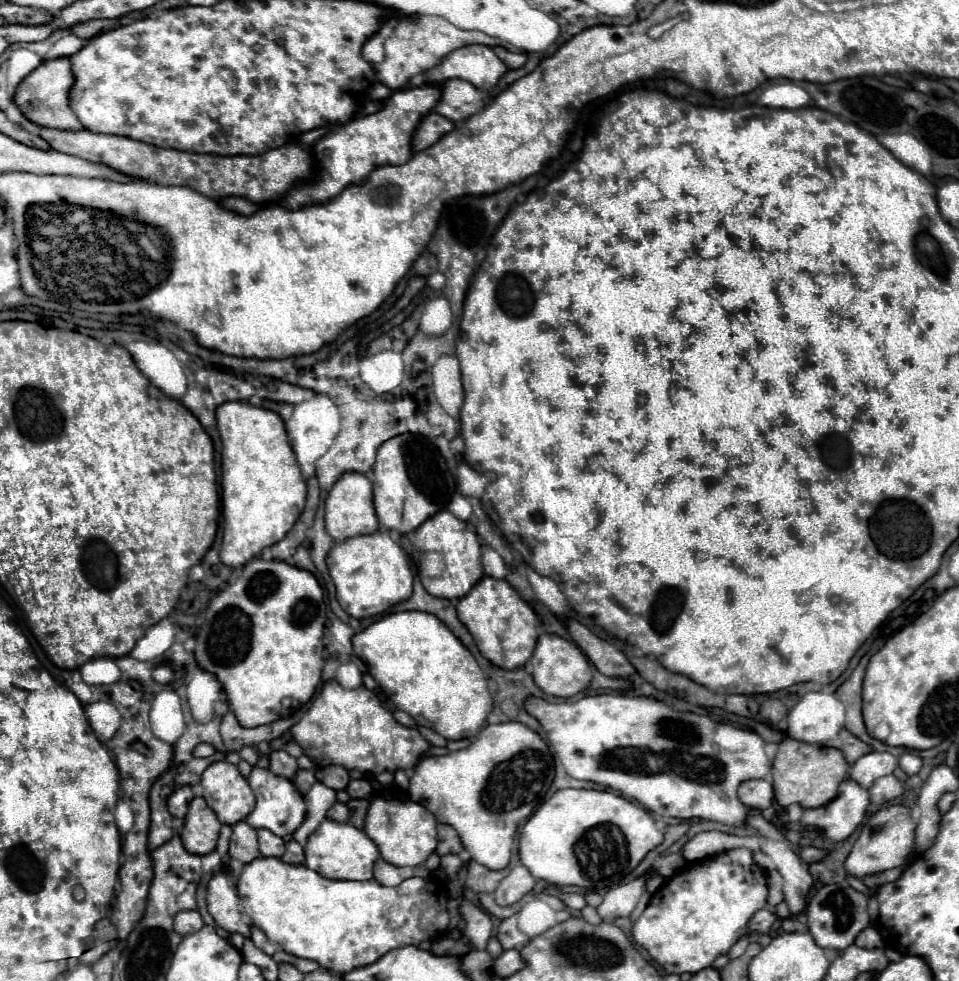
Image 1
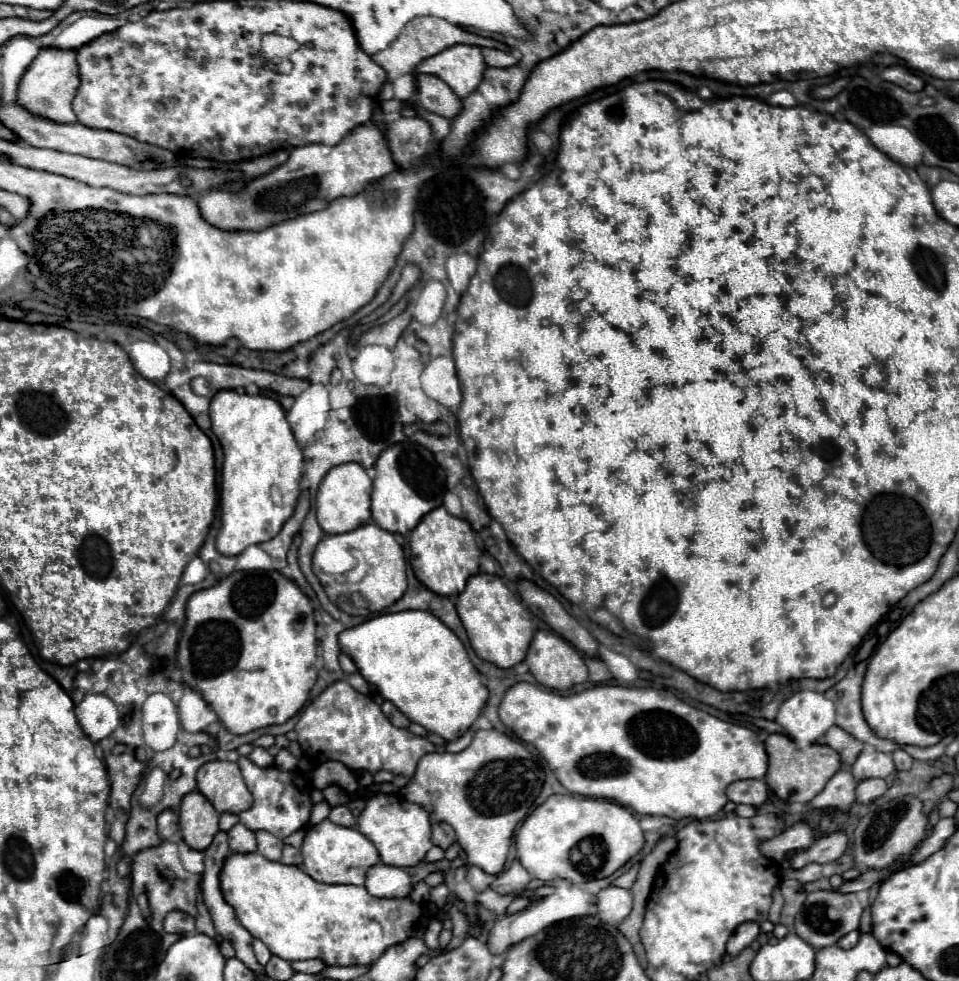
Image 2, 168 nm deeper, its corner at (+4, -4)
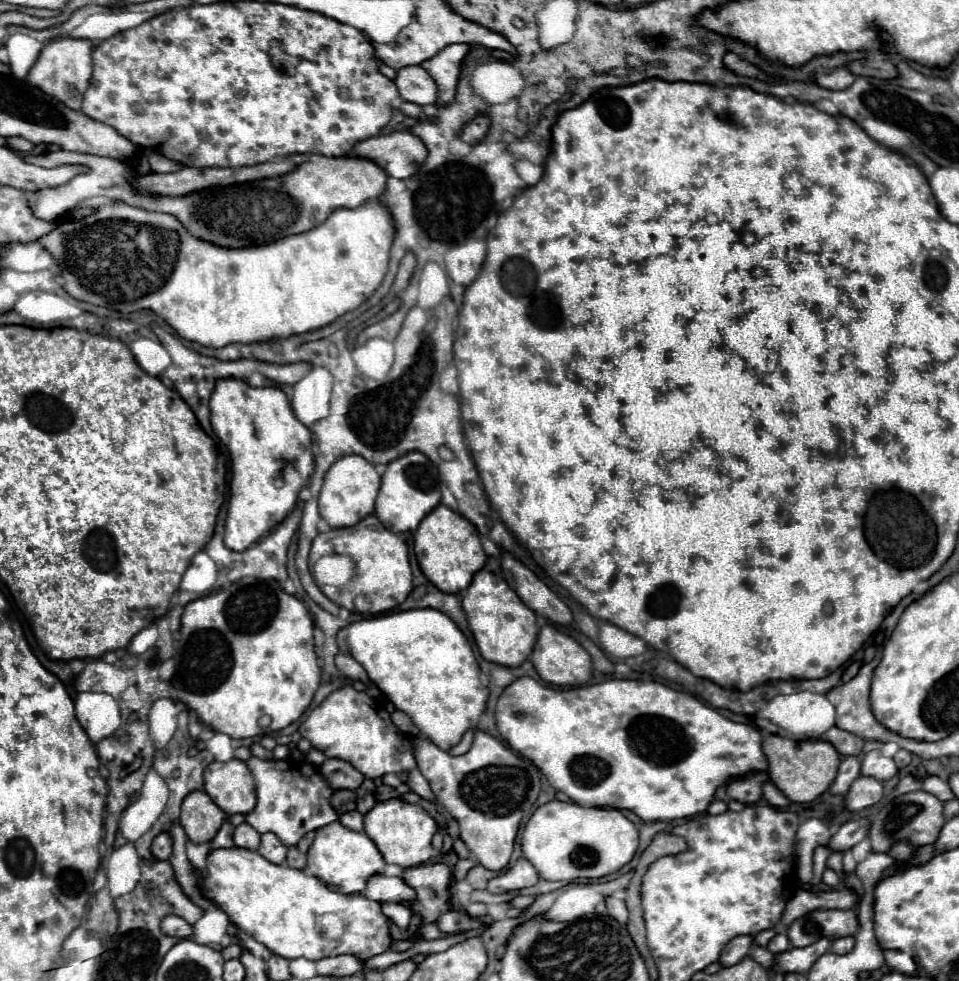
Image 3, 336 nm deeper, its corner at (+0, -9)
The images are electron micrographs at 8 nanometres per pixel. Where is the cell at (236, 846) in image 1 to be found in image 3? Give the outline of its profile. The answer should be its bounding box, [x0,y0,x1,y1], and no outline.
[233,823,261,851]

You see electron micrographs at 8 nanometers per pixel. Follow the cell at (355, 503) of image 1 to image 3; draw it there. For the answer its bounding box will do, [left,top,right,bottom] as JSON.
[319,455,381,529]

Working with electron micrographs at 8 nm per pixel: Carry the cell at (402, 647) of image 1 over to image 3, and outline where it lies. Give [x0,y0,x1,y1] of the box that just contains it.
[337,609,489,751]

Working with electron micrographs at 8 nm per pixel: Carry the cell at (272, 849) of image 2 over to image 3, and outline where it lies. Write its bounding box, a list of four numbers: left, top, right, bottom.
[259,833,287,863]

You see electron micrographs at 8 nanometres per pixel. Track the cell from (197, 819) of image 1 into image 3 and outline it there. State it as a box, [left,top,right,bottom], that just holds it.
[181,791,225,843]

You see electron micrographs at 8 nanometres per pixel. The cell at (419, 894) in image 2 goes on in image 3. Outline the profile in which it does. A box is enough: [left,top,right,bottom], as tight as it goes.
[381,903,411,931]

